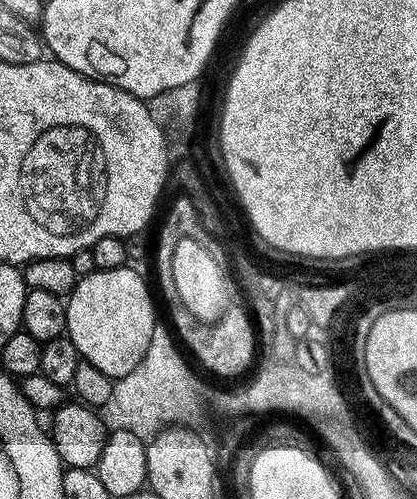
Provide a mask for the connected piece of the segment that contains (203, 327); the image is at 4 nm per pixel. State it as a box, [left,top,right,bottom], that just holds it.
[155,262,259,378]

